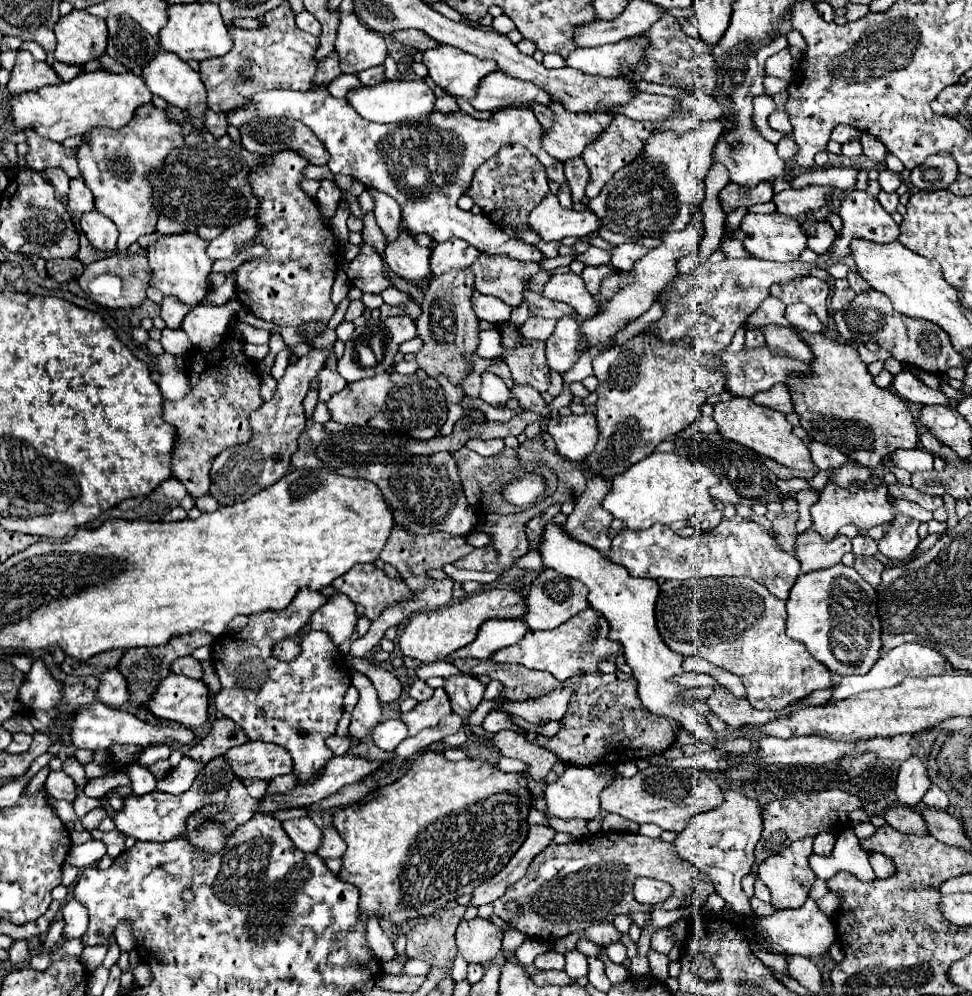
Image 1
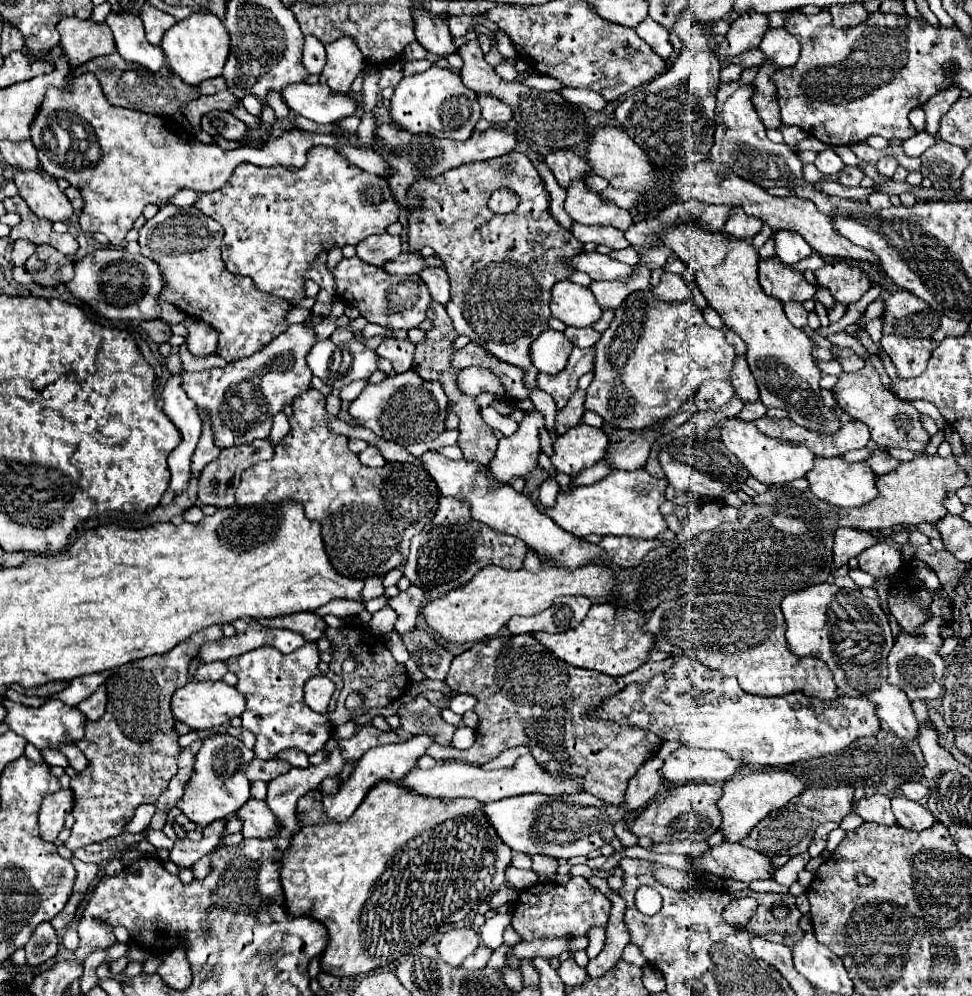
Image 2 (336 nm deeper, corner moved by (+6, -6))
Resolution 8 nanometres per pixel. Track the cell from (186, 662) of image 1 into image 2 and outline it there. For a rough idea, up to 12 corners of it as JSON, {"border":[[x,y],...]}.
{"border":[[223,662],[199,666],[193,680],[221,680],[227,674]]}

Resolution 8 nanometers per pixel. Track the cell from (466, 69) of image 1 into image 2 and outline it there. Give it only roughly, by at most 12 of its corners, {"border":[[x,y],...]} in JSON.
{"border":[[459,74],[405,76],[391,118],[413,134],[465,140],[481,108]]}

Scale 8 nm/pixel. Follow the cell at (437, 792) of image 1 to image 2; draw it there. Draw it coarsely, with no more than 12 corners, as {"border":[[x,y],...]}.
{"border":[[381,780],[303,826],[291,914],[369,974],[505,888],[483,804]]}

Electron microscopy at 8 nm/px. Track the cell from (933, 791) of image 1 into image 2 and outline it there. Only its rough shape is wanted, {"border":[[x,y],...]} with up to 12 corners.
{"border":[[921,782],[901,786],[909,800],[923,800],[929,790]]}

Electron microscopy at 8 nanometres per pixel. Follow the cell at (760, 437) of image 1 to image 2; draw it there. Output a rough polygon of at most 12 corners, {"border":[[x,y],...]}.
{"border":[[723,420],[719,440],[767,486],[813,468],[809,448]]}

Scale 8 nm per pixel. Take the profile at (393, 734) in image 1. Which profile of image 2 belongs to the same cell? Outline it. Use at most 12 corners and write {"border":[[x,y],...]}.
{"border":[[337,746],[321,764],[291,768],[269,782],[267,806],[299,832],[295,802],[343,768]]}

